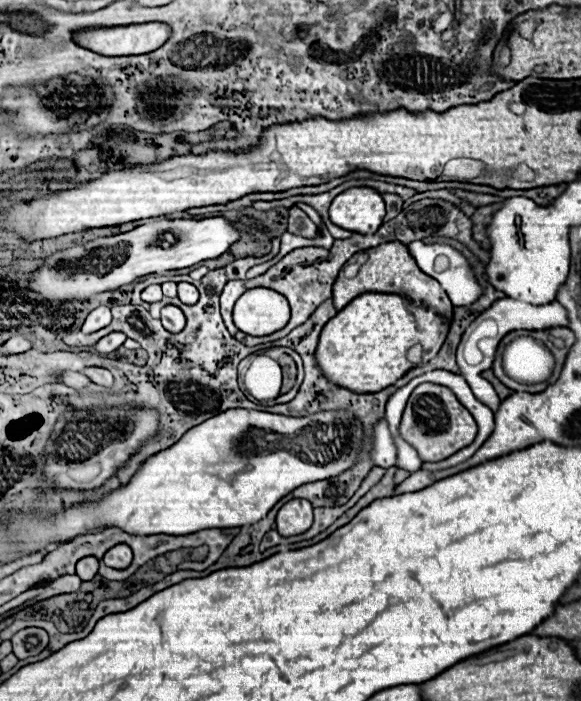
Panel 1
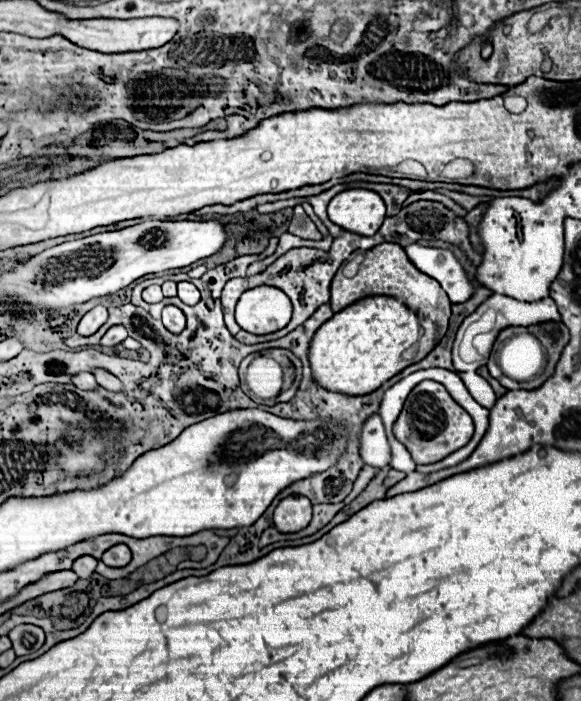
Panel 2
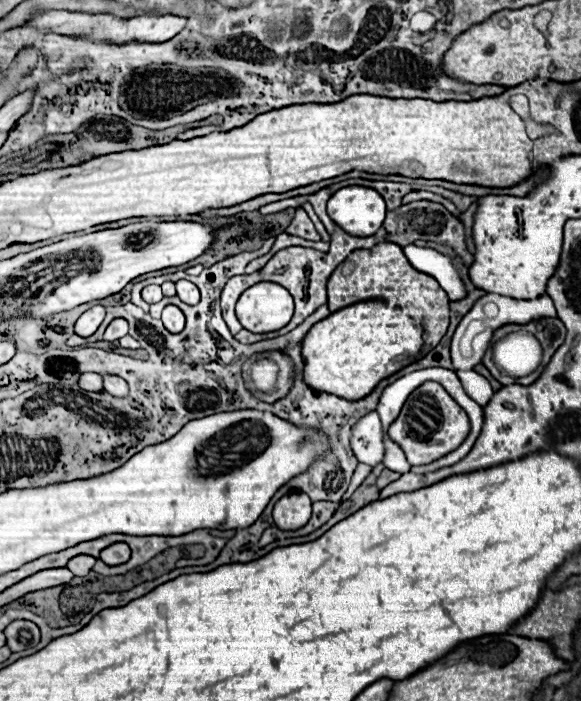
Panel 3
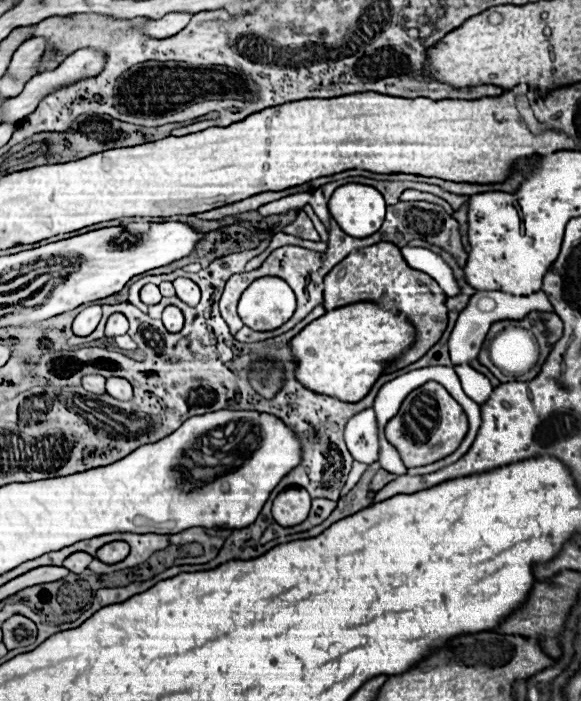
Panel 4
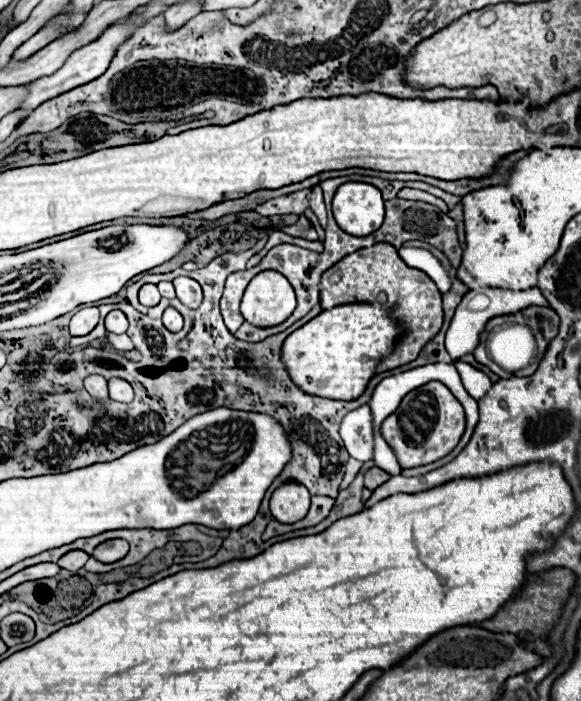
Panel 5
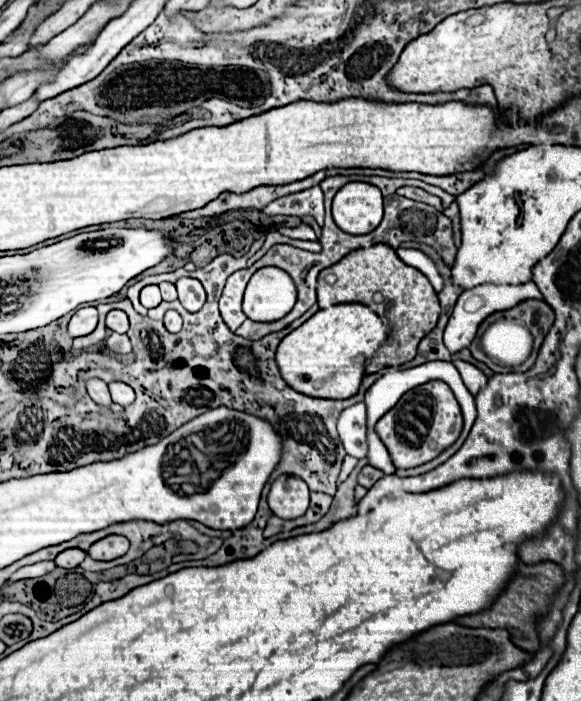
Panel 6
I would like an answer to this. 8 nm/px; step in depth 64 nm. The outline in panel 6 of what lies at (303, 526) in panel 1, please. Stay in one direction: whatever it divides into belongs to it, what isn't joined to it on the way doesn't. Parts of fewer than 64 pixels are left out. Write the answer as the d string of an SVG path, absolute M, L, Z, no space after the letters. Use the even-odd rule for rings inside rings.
M280 476L268 494L268 504L274 516L282 520L294 520L304 516L310 502L310 490L306 482L296 476Z

